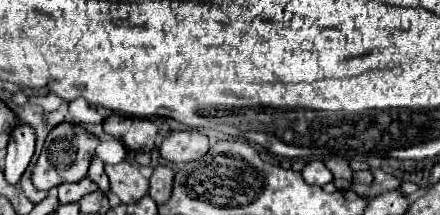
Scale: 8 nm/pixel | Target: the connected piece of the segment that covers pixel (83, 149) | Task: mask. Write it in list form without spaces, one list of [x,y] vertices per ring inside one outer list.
[[[65,122],[65,124],[55,126],[49,132],[49,136],[45,140],[45,146],[43,146],[43,152],[41,152],[41,156],[39,156],[39,160],[33,168],[33,174],[31,174],[33,186],[39,188],[39,190],[51,190],[51,188],[59,186],[61,182],[79,182],[79,180],[83,180],[87,176],[89,160],[91,160],[91,154],[95,154],[97,144],[99,144],[99,138],[89,134],[79,124]]]

